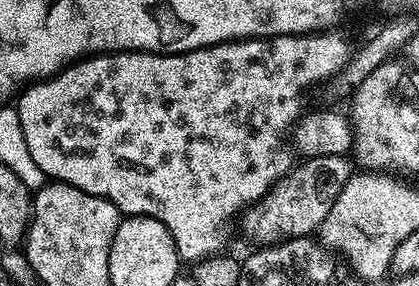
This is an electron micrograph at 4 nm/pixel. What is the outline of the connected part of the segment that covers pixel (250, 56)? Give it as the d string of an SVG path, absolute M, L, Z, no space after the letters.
M319 32L310 34L277 34L274 38L249 38L246 40L236 40L233 42L223 42L219 46L206 46L200 50L187 50L184 54L149 54L146 52L108 52L106 54L96 54L94 56L84 56L66 66L57 74L51 75L49 78L35 80L30 83L18 95L17 109L19 111L19 119L21 120L21 132L25 132L25 144L29 147L29 156L33 156L33 164L37 164L37 168L41 168L41 172L48 179L56 182L64 182L66 186L75 186L81 192L89 192L98 198L108 198L117 209L120 215L130 216L132 214L140 214L141 216L149 216L153 220L161 220L161 224L165 224L165 228L169 228L169 232L175 241L175 247L179 253L180 259L184 263L196 264L203 258L209 258L226 251L227 241L231 238L231 225L235 222L235 217L242 212L246 206L254 207L260 199L263 199L280 179L286 178L293 169L293 161L291 162L291 150L287 147L287 133L291 130L291 125L300 121L303 110L303 93L310 86L315 86L318 82L334 79L339 71L343 70L350 60L351 56L345 56L345 48L341 48L341 40L319 40Z

